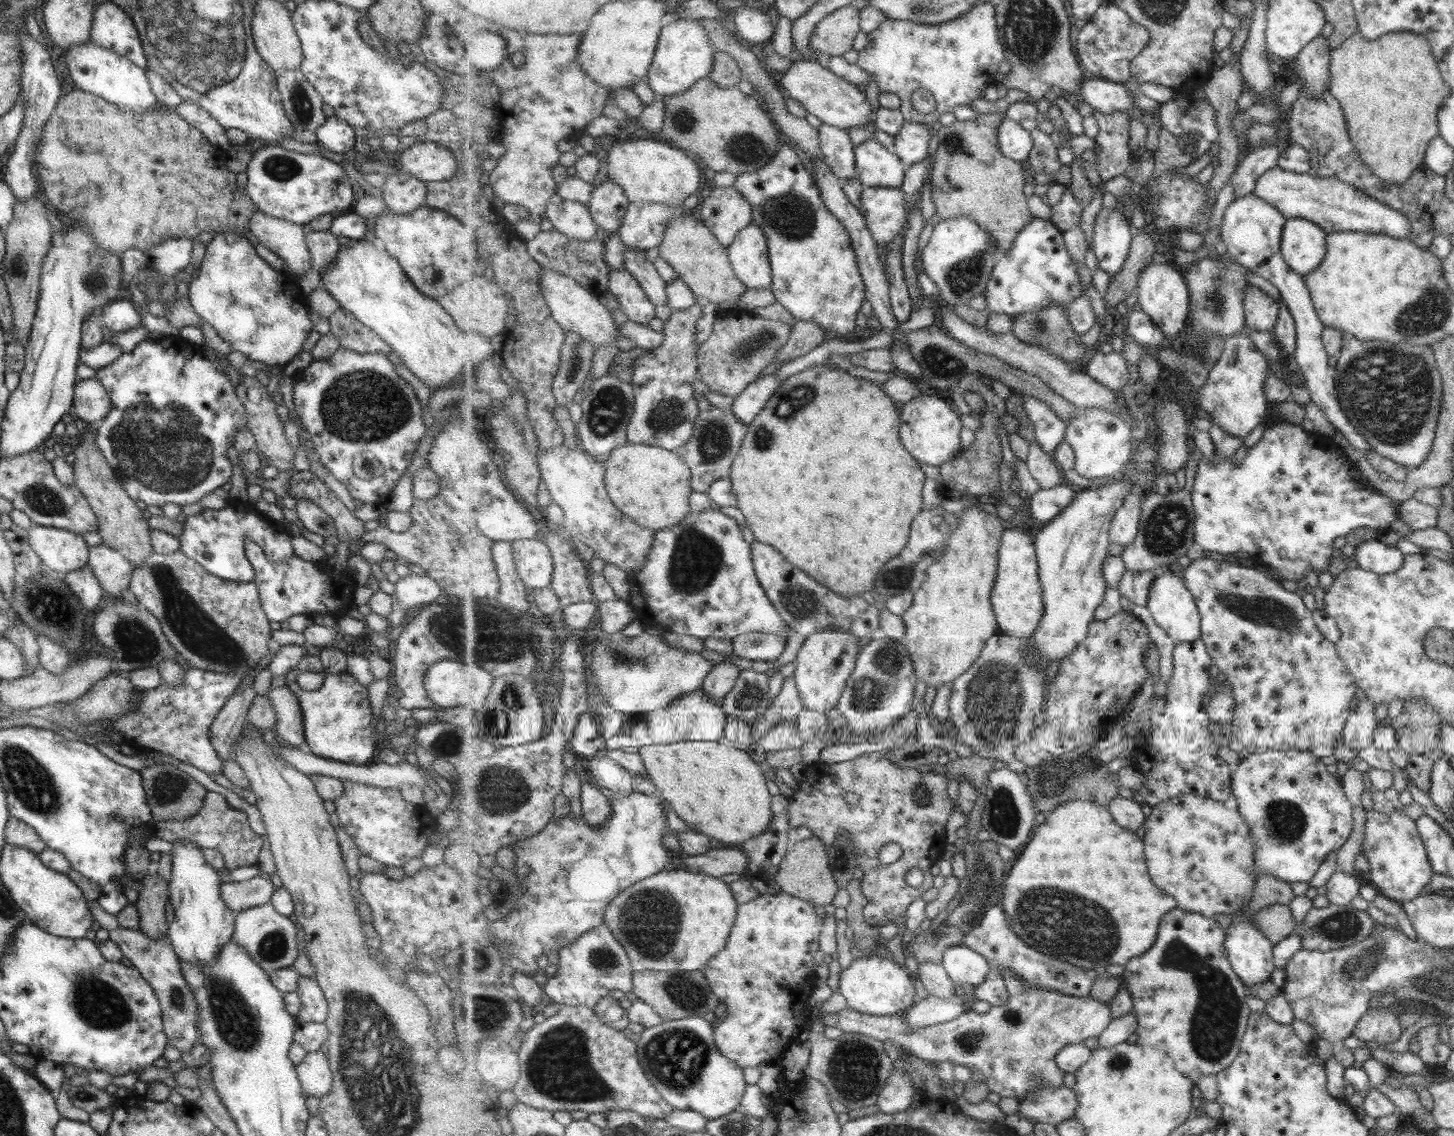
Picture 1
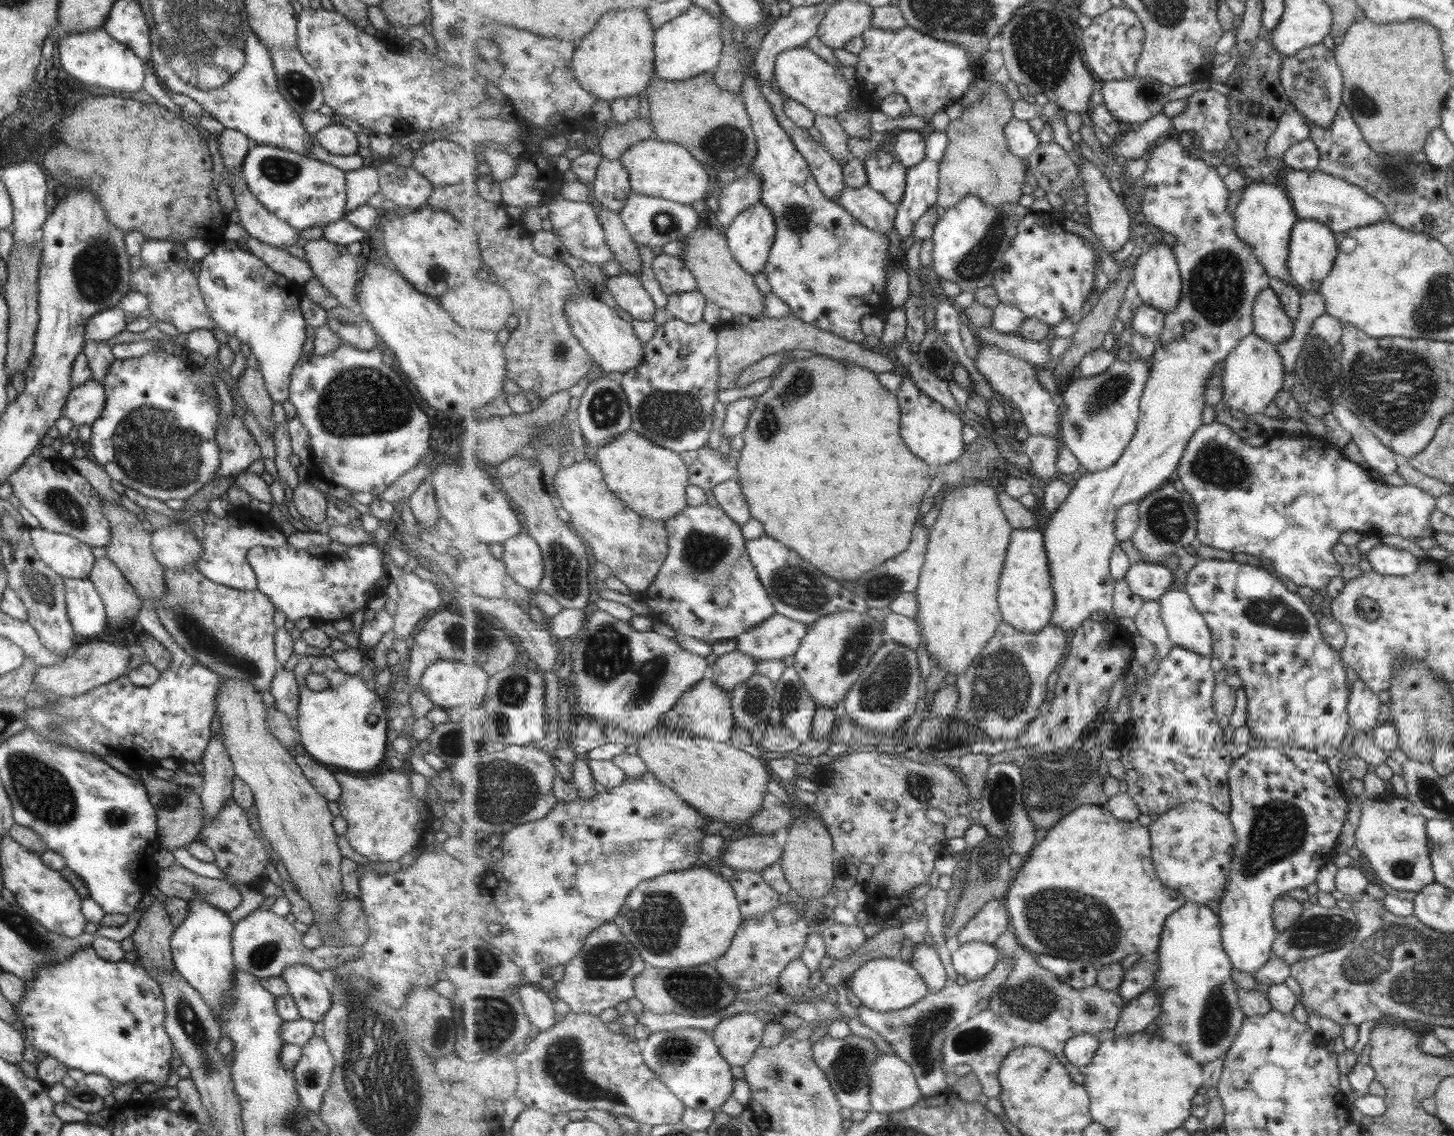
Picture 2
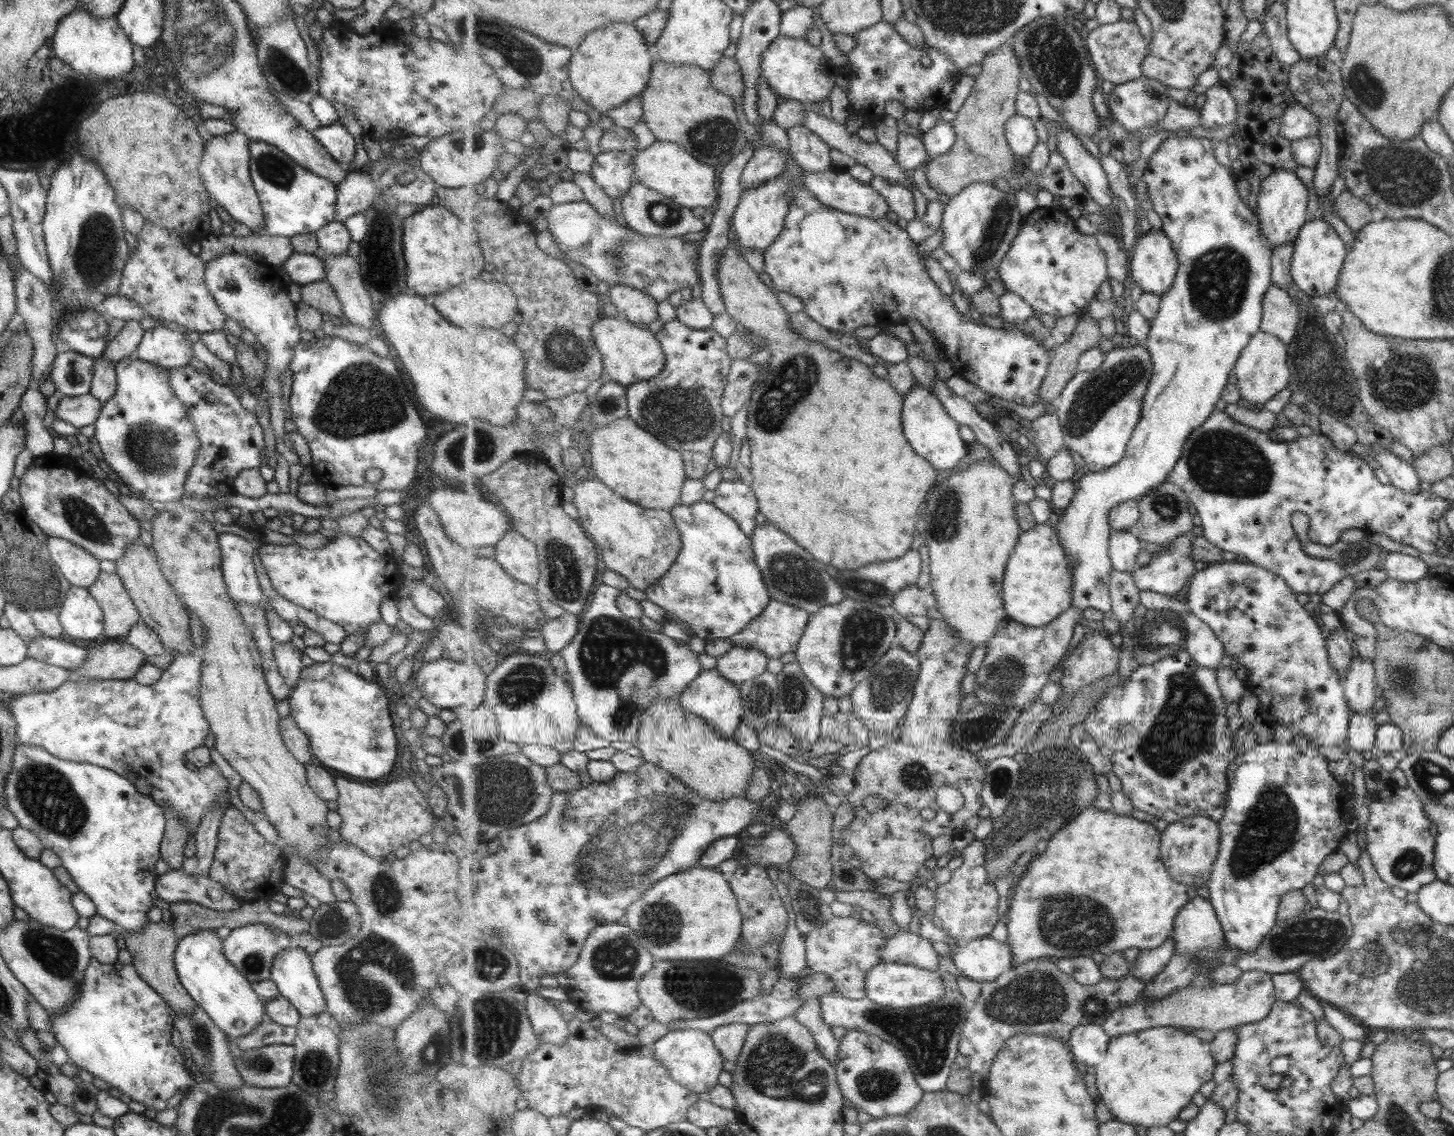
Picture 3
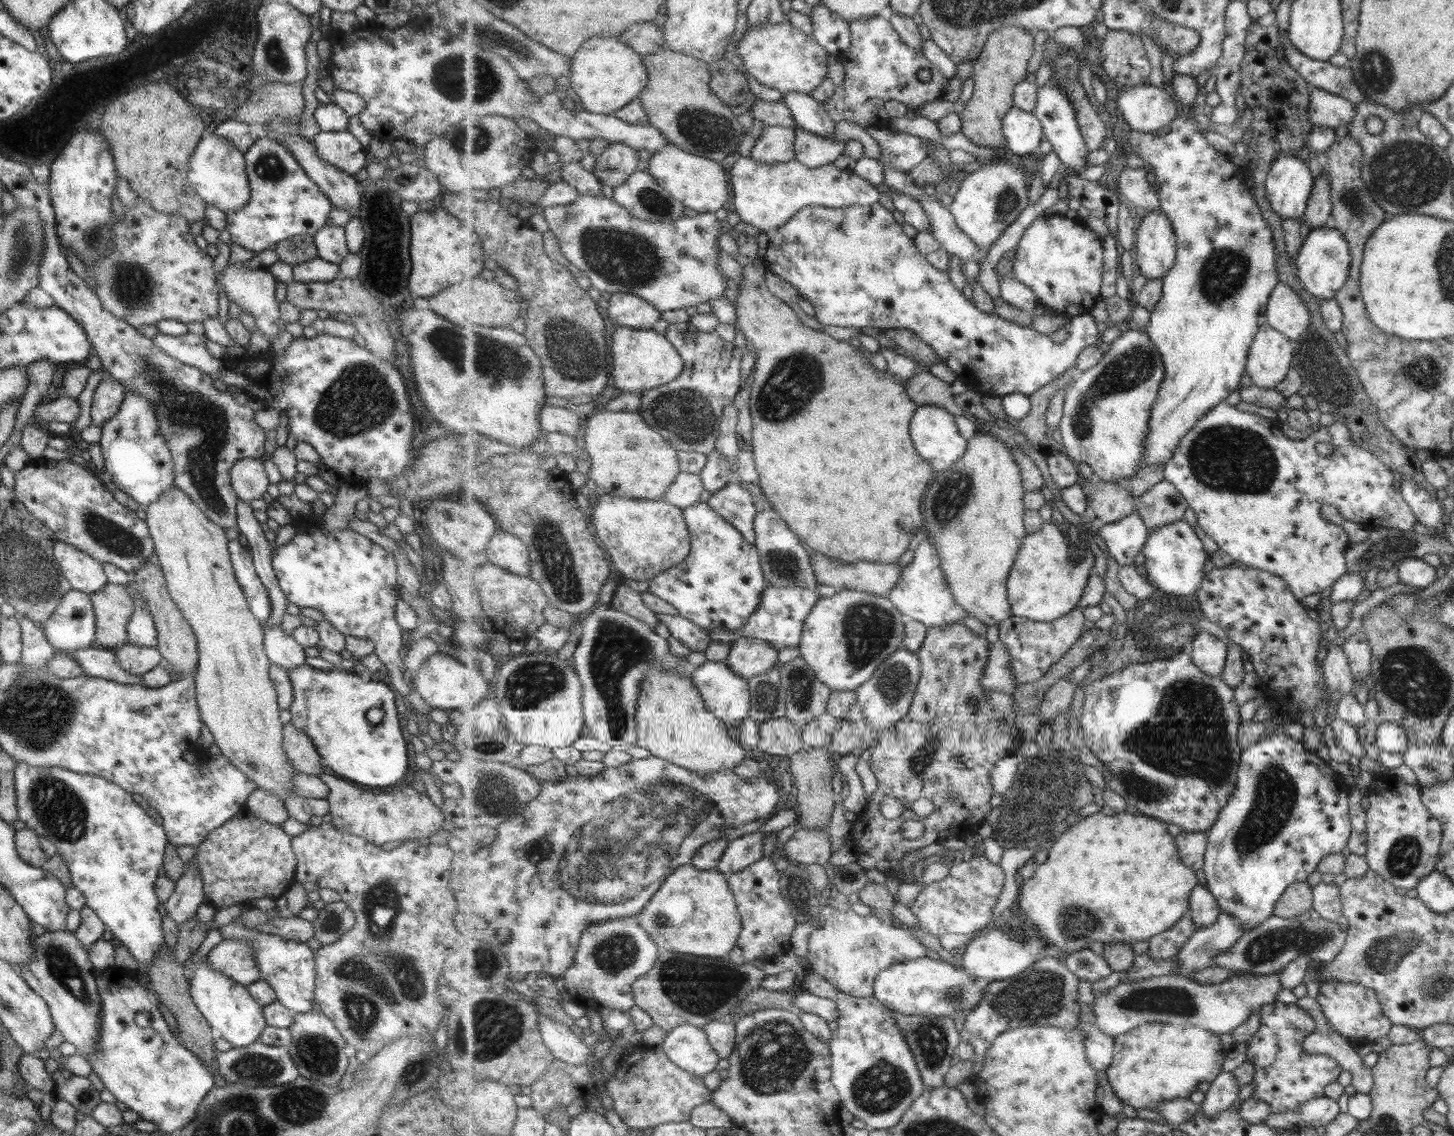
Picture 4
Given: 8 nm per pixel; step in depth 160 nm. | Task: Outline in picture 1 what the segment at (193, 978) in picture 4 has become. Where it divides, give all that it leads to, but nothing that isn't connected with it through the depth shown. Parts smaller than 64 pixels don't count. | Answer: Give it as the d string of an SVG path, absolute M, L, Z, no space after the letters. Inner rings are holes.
M188 840L173 843L170 877L167 882L168 902L173 907L174 917L168 923L166 935L179 960L196 965L210 963L219 947L231 938L235 915L222 901L218 872L207 864L201 849Z

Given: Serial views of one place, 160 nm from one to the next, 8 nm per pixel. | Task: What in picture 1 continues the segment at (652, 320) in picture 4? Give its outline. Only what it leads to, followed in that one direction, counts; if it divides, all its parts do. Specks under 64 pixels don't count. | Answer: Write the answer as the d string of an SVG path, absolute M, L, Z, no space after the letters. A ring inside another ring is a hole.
M612 269L609 292L616 297L628 320L647 325L655 318L656 306L630 270Z

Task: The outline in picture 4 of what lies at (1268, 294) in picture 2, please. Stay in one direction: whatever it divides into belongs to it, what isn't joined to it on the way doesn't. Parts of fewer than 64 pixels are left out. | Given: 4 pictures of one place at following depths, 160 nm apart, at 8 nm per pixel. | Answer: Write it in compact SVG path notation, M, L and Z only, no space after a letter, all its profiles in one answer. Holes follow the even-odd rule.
M1279 282L1266 302L1266 323L1286 338L1295 340L1307 332L1310 313L1291 287Z

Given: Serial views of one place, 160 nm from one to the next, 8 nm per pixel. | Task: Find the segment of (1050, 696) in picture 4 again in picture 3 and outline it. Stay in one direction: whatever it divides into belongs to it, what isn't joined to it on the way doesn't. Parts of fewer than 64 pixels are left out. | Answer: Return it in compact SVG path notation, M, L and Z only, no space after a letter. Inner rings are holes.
M1036 699L1017 719L1005 746L993 749L991 752L983 749L978 753L978 756L982 760L988 759L990 761L1003 755L1013 756L1013 754L1021 752L1023 748L1029 749L1036 741L1037 734L1039 734L1045 722L1053 716L1053 707L1054 705L1045 704L1043 700Z

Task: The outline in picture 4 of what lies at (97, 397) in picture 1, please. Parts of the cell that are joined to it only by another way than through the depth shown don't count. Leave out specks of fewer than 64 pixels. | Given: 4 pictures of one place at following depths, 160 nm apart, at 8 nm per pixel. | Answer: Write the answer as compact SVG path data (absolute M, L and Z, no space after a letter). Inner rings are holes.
M57 397L53 400L39 403L34 410L33 420L39 426L46 428L50 420L67 422L71 425L79 416L79 404L76 399Z

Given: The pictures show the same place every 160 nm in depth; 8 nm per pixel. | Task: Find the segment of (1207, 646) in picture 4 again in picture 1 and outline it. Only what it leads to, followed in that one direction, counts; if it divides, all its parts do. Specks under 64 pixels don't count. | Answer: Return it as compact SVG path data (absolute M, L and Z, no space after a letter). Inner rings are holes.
M1161 569L1152 584L1151 598L1147 609L1153 616L1156 624L1166 631L1174 642L1189 642L1202 638L1202 617L1193 594L1184 584L1183 578L1166 569Z

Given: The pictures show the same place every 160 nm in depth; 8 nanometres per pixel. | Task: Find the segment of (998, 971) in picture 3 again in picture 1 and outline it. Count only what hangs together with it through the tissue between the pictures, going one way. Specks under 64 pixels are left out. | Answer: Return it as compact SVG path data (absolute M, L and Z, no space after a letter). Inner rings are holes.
M964 944L948 948L941 963L957 985L981 986L993 973L991 962Z

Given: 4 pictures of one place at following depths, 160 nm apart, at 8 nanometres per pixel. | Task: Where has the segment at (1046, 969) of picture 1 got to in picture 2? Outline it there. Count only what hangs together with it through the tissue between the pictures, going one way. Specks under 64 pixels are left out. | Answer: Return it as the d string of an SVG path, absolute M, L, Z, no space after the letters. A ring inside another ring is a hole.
M991 900L957 936L956 945L970 942L988 942L995 944L999 937L1010 928L1010 912L1004 901ZM1036 954L1037 962L1056 974L1063 982L1077 988L1087 988L1097 985L1098 971L1093 963L1085 960L1071 961L1064 958L1055 958L1048 954Z

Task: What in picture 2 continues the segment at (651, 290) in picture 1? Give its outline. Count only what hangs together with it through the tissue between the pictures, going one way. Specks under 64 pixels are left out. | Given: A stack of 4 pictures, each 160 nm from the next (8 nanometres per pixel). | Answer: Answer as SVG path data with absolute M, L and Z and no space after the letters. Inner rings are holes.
M597 205L600 221L606 231L606 239L618 262L622 262L624 270L638 277L643 270L641 254L637 243L632 239L626 224L619 212L613 212L603 205Z

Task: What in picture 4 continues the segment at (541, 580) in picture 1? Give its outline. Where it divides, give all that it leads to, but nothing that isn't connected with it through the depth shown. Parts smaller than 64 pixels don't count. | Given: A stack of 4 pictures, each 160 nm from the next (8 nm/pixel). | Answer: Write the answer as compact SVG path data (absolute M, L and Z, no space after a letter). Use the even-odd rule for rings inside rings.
M500 527L487 544L486 562L491 562L511 574L527 577L531 575L531 556L523 540L505 532Z

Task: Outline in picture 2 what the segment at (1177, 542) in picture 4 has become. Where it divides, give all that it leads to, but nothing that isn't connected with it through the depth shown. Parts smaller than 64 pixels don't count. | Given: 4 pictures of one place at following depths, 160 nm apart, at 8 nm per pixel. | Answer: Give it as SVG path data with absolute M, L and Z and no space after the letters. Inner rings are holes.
M1137 562L1125 579L1131 591L1139 594L1144 601L1157 601L1167 594L1167 590L1171 590L1173 568L1157 563Z

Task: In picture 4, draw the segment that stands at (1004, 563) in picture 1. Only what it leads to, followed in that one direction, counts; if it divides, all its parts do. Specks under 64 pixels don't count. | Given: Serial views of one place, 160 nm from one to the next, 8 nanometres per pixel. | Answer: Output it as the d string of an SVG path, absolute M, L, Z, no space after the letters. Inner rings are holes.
M1044 521L1043 528L1028 534L1019 549L1018 558L1011 570L1008 590L1013 615L1039 622L1051 622L1069 614L1079 606L1081 596L1093 573L1095 556L1087 553L1081 560L1073 544L1069 544L1068 531Z

